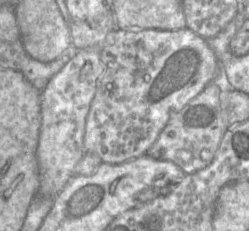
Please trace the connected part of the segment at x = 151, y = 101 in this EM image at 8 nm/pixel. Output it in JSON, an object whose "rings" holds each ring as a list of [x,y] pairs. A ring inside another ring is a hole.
{"rings":[[[187,27],[178,30],[116,28],[103,42],[100,59],[102,75],[87,115],[84,147],[86,153],[94,153],[109,164],[121,164],[146,154],[170,117],[221,76],[213,49],[206,39]]]}

